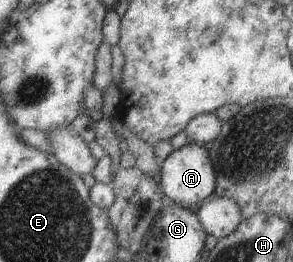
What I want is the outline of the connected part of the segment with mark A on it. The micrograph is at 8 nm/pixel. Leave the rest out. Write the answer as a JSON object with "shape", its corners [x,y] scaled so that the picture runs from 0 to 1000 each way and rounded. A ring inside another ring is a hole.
{"shape":[[[645,542],[587,573],[549,615],[546,729],[618,790],[666,798],[689,767],[727,744],[734,706],[734,653],[710,580],[679,546]]]}

